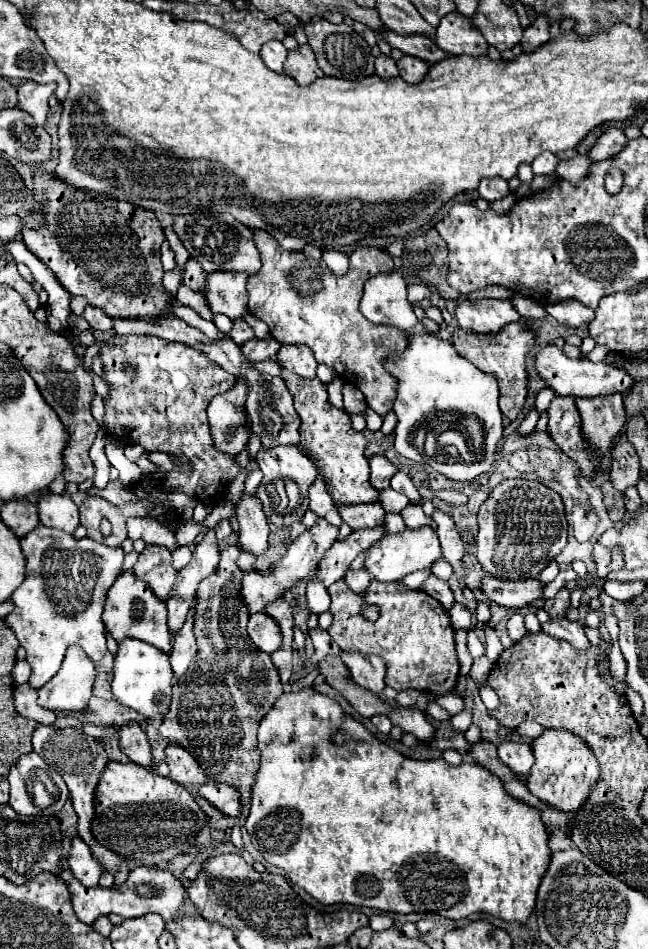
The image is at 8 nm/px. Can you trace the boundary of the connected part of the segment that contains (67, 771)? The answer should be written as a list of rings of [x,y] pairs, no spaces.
[[[37,726],[35,732],[33,732],[33,750],[49,764],[53,766],[57,772],[61,772],[63,780],[67,782],[67,788],[69,788],[69,794],[71,794],[71,802],[73,802],[73,808],[79,816],[79,824],[77,824],[77,834],[89,844],[91,852],[95,854],[95,858],[103,864],[103,868],[107,872],[117,872],[117,868],[121,866],[123,858],[113,854],[111,850],[103,848],[91,834],[91,822],[93,822],[93,798],[95,798],[95,786],[97,786],[97,780],[101,776],[101,772],[105,770],[109,758],[107,758],[107,752],[103,748],[101,742],[97,742],[95,738],[83,734],[83,730],[77,730],[77,728],[53,728],[53,726]]]

